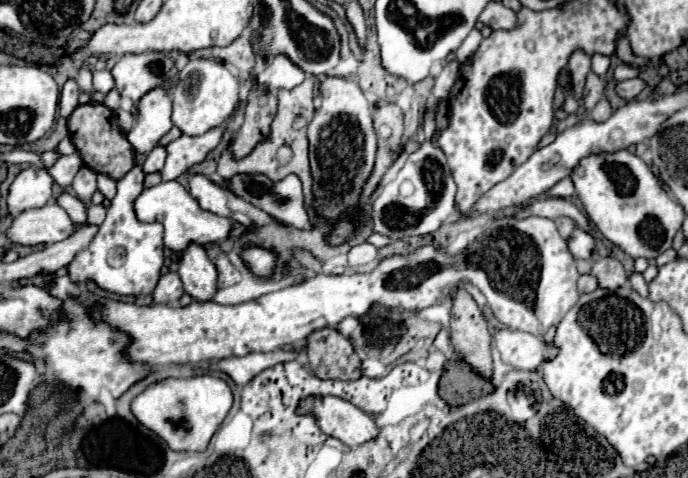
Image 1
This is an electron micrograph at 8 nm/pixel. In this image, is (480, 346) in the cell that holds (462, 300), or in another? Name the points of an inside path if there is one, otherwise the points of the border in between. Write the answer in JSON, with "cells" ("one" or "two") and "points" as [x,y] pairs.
{"cells":"one","points":[[469,325]]}

